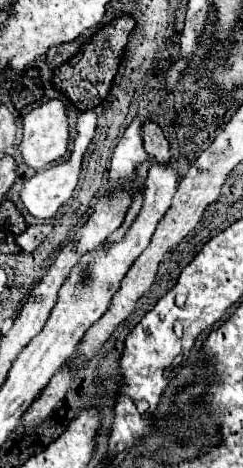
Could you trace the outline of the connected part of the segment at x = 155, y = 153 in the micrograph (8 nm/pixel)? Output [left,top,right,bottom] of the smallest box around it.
[144,119,172,165]

